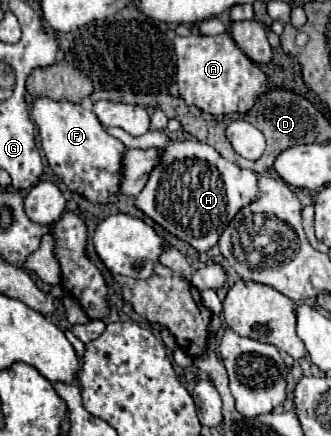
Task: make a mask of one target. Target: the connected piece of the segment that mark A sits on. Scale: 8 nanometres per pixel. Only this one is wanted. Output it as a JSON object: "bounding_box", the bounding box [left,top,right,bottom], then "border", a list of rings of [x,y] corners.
{"bounding_box":[173,32,269,116],"border":[[[227,32],[217,34],[217,36],[197,36],[197,34],[191,34],[187,38],[177,36],[173,44],[175,44],[175,56],[177,56],[177,86],[187,106],[195,106],[213,116],[235,114],[235,112],[245,114],[253,106],[253,98],[257,98],[257,94],[269,88],[265,74],[237,48],[237,44]]]}

